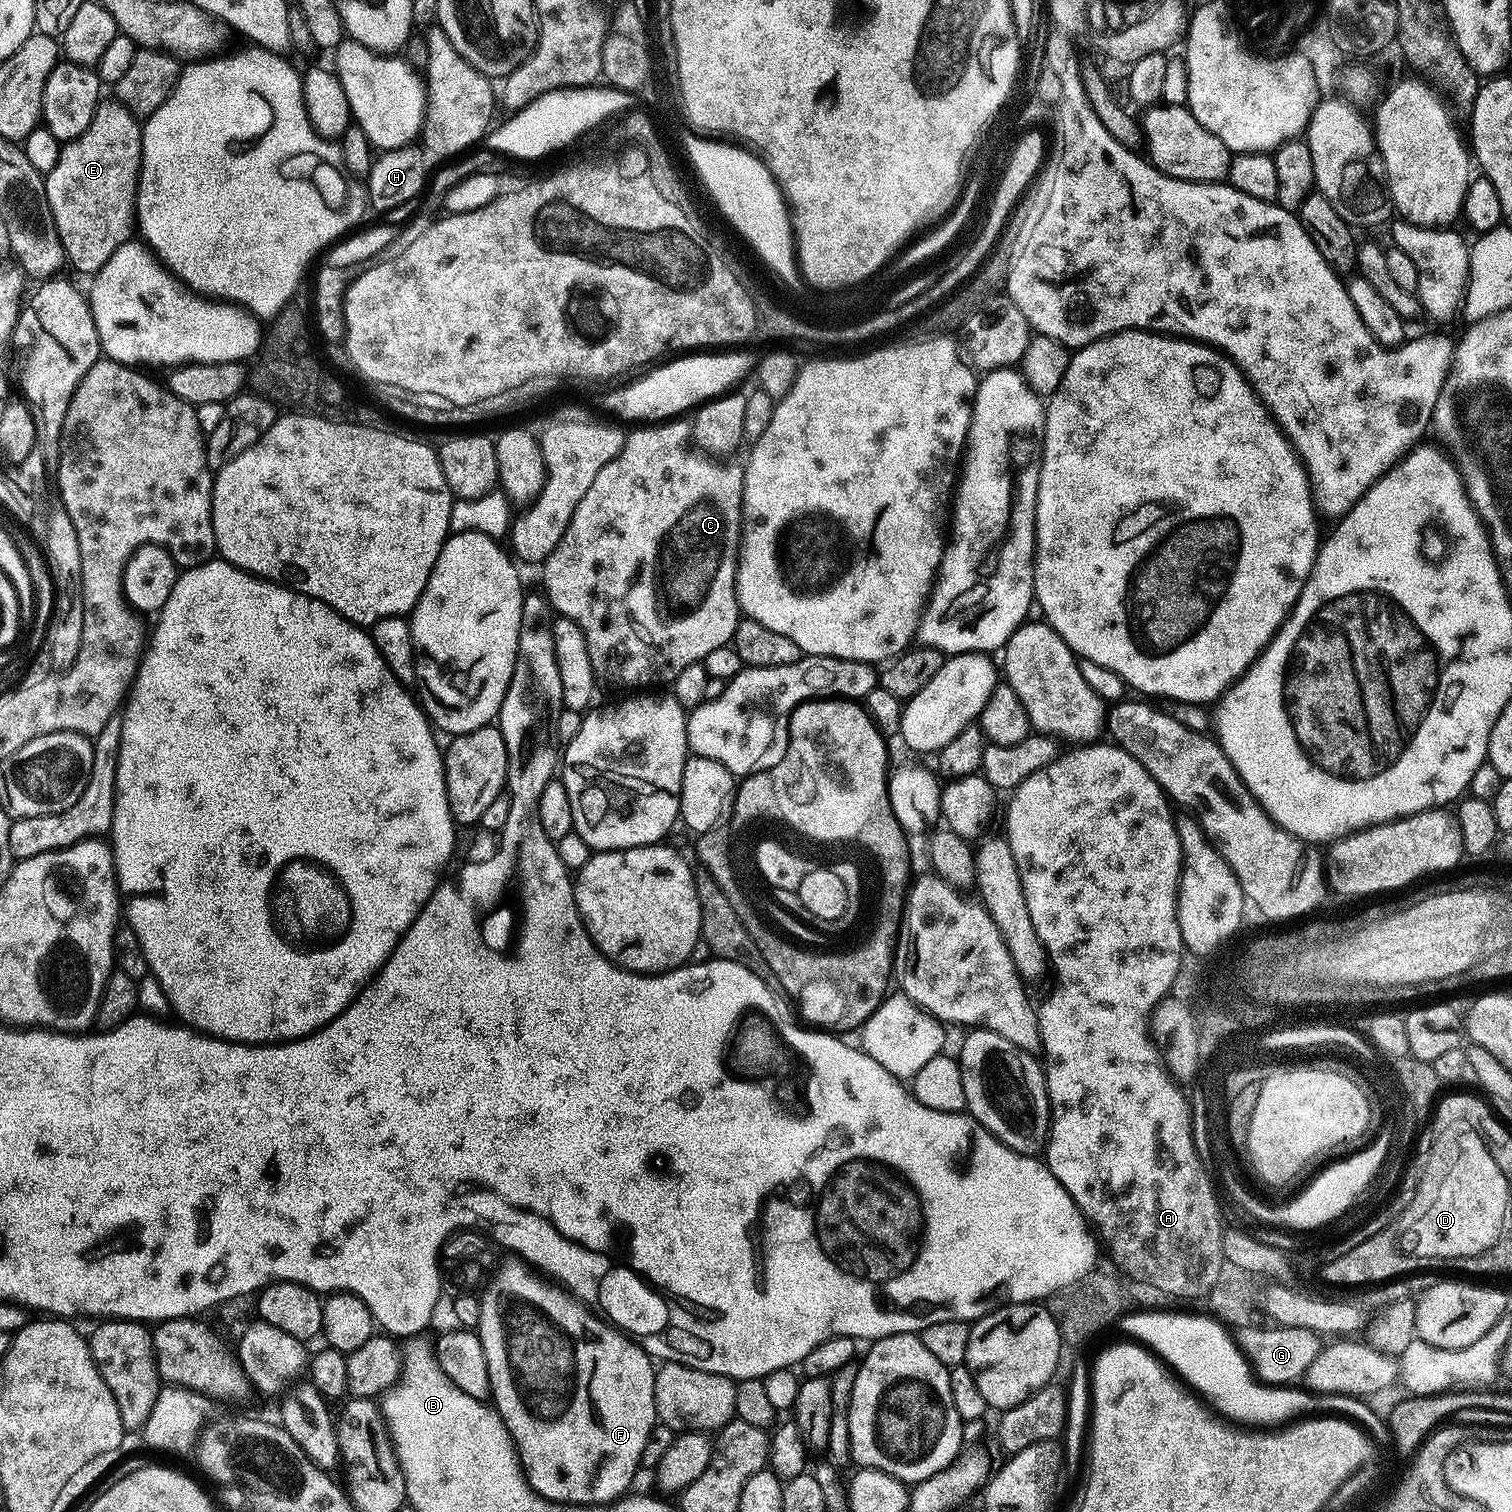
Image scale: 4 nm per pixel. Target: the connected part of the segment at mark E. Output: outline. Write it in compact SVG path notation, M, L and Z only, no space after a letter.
M104 98L90 118L90 126L78 134L78 138L67 141L54 162L54 170L44 176L46 202L54 218L54 226L64 251L64 259L80 272L95 274L118 250L118 246L129 243L134 236L136 212L136 184L140 180L140 159L144 129L141 121L117 98Z

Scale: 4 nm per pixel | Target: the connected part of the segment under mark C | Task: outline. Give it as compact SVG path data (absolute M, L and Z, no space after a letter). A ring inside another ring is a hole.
M682 418L666 419L663 422L653 423L651 426L633 427L633 432L627 433L624 441L624 449L598 472L598 478L594 478L594 482L590 482L590 490L586 490L586 494L582 494L582 502L578 502L578 506L574 510L574 514L570 518L570 526L566 526L566 534L562 534L562 542L558 542L558 546L543 561L544 568L544 586L546 595L551 607L557 613L572 621L584 631L586 634L586 648L590 650L590 660L594 666L597 677L601 681L609 680L612 684L625 684L628 690L640 690L643 684L664 684L674 681L678 678L678 674L682 674L682 670L686 670L686 666L694 666L699 664L706 658L706 654L710 654L710 650L718 650L718 646L723 644L731 644L732 636L736 632L738 622L742 619L740 603L736 597L736 566L740 562L740 542L742 539L742 525L744 523L744 464L741 461L728 460L723 464L720 460L711 460L708 456L702 456L691 448L692 440L694 441L694 428L691 423L686 424Z

